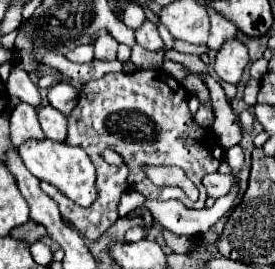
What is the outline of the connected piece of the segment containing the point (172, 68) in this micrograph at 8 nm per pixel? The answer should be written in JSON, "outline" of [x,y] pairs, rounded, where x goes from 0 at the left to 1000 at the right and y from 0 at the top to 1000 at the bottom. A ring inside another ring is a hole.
{"outline":[[[596,230],[596,268],[611,268],[618,283],[633,283],[633,290],[647,290],[647,305],[662,305],[676,283],[691,283],[698,268],[676,253],[676,245],[662,245],[662,238],[647,238],[647,230]]]}

